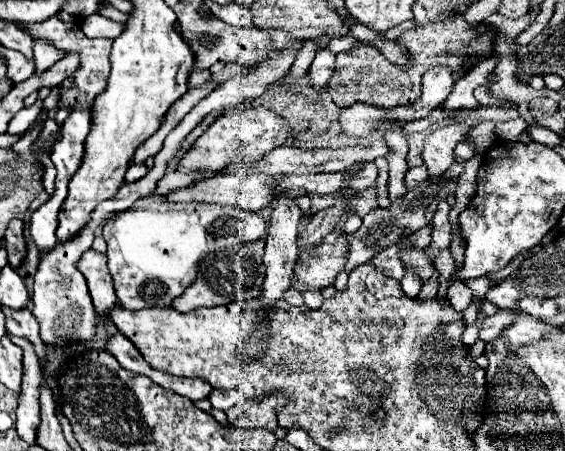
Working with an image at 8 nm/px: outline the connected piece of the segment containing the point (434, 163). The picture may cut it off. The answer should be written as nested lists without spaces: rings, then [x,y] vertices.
[[[457,122],[455,126],[439,126],[437,130],[425,136],[423,162],[429,170],[429,176],[441,176],[455,162],[455,146],[477,126],[477,122]]]

